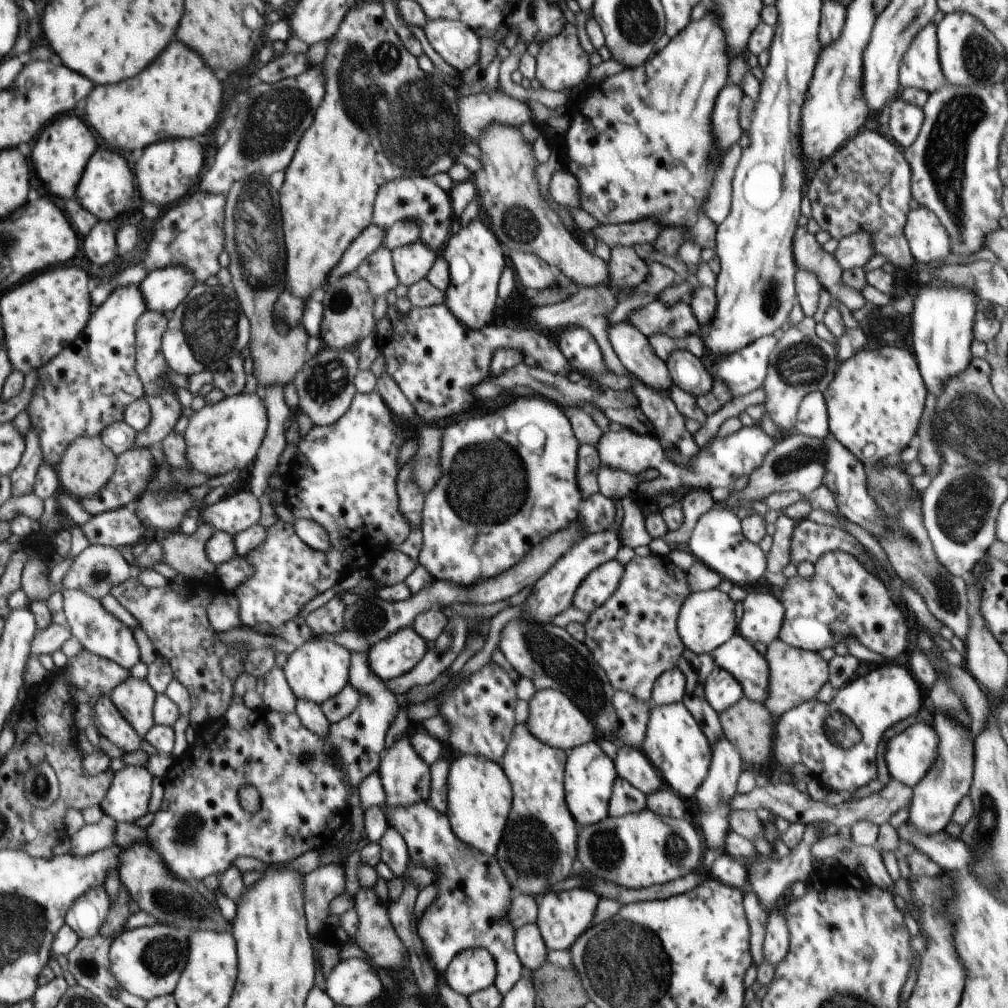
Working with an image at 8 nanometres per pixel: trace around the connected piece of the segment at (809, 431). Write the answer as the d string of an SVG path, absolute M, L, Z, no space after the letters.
M820 391L810 392L799 405L795 432L813 438L826 438L829 434L828 412Z

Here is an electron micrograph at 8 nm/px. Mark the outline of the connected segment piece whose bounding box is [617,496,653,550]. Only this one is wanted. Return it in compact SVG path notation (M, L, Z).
M628 496L620 498L620 505L624 510L620 531L617 533L621 546L628 546L634 550L637 547L648 546L653 539L646 532L643 510Z

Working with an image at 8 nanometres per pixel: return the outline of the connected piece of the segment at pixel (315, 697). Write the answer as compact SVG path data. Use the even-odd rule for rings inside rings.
M313 639L290 654L284 664L283 672L297 700L310 700L321 706L322 702L334 698L342 688L346 687L346 684L351 682L349 677L351 658L350 650L346 650L343 646L330 640Z

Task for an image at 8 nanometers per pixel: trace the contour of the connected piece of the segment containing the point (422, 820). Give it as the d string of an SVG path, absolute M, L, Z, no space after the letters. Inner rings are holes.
M426 801L409 806L396 806L396 808L386 808L384 805L382 810L388 827L393 827L405 841L414 867L428 868L434 874L438 896L425 910L422 918L417 921L417 928L419 938L438 973L446 971L447 965L454 956L458 955L458 952L468 948L484 948L490 952L496 964L497 974L494 986L502 996L506 995L522 977L523 965L514 950L516 929L508 922L508 910L510 910L514 893L495 856L482 854L460 842L454 835L445 814L434 810Z

